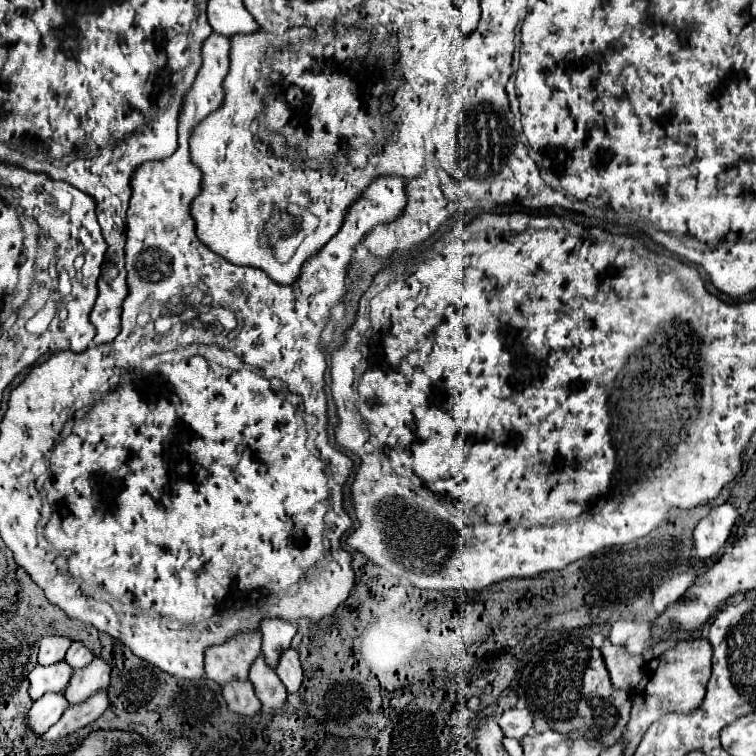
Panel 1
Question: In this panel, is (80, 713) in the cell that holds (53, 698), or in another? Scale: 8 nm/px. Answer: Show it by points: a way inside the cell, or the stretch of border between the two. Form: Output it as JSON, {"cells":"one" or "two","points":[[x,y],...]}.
{"cells":"two","points":[[41,735],[50,730],[51,726],[54,726],[61,719],[61,716],[63,716],[65,710],[70,705]]}

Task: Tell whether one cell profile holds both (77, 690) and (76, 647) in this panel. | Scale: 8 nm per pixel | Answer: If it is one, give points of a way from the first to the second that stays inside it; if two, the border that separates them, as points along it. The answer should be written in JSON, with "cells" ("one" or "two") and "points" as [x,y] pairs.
{"cells":"two","points":[[74,670],[80,670],[81,668],[88,666],[97,657],[97,655]]}

